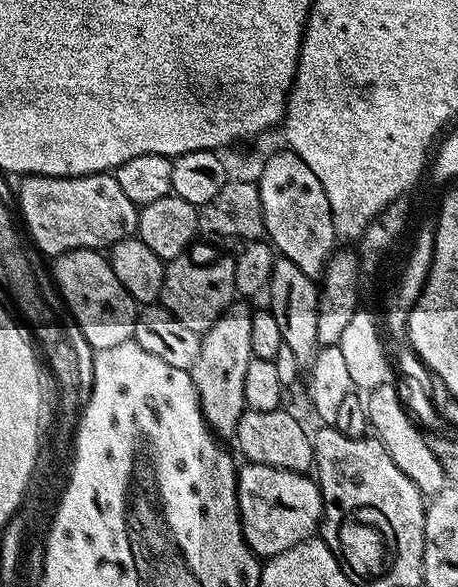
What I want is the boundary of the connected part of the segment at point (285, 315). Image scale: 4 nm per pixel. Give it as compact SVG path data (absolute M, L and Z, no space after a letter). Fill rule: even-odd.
M282 256L276 257L273 262L271 279L267 281L265 299L267 298L268 303L266 302L266 305L281 328L283 344L288 345L290 351L294 353L300 368L310 367L321 344L317 336L319 291L320 287L316 279L305 276L305 272L301 272L301 268L293 264L293 260Z

